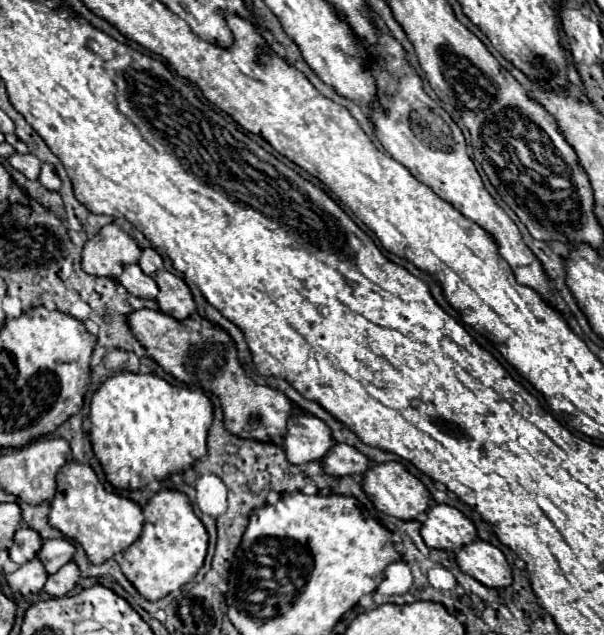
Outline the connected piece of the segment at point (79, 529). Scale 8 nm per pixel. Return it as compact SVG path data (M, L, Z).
M68 462L56 476L56 496L50 504L48 520L50 526L58 528L66 538L76 540L92 564L102 564L114 554L124 552L136 542L144 524L142 510L136 502L114 492L106 492L88 464L74 462Z

